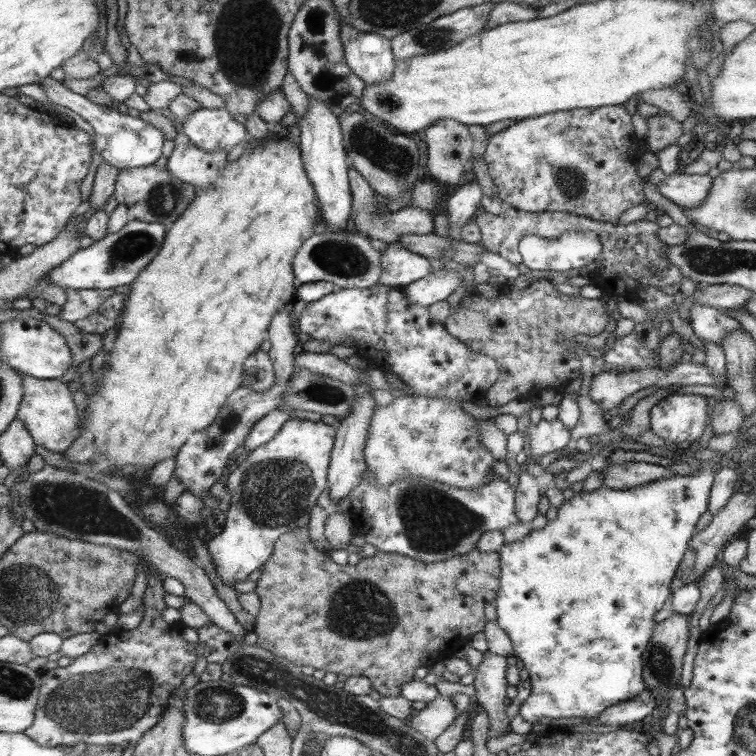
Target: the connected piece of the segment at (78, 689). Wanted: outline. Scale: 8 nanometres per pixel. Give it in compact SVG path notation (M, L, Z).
M145 563L149 565L148 569L144 571L154 571L158 576L150 576L147 574L147 587L143 594L142 606L144 607L143 619L139 622L139 625L132 630L127 630L127 632L119 632L119 629L110 625L106 634L103 634L98 639L98 644L95 644L89 651L85 654L74 658L73 661L65 667L56 667L53 669L41 670L40 678L43 684L40 686L40 692L38 695L38 701L36 702L35 720L28 729L25 729L22 733L28 735L30 739L34 739L41 746L61 746L61 745L117 745L121 749L129 748L129 746L135 747L138 741L147 733L160 717L164 714L165 706L167 705L167 696L169 692L181 684L181 680L193 670L193 664L197 660L197 652L195 652L194 644L189 644L185 640L179 638L179 628L171 628L169 624L165 624L161 620L161 611L167 608L165 604L164 594L162 590L162 580L164 578L153 566L152 564Z

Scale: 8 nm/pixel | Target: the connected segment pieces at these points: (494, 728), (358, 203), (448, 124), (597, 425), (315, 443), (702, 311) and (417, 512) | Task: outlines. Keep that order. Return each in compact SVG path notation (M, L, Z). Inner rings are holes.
M487 652L481 659L477 669L472 672L472 682L475 695L472 700L477 701L479 708L489 718L488 730L490 736L510 732L510 721L505 716L505 687L507 658L495 653Z
M349 166L349 186L353 195L353 220L355 227L359 229L359 234L367 239L381 240L387 244L398 240L399 236L407 236L411 234L423 235L434 233L434 221L430 218L427 209L419 207L403 207L399 210L385 212L385 214L377 214L377 206L375 206L375 192L367 184L367 181L355 169Z
M444 119L428 127L425 134L427 144L427 170L437 183L455 186L464 174L473 156L473 140L465 125Z
M576 394L575 401L579 407L579 418L573 429L569 430L569 445L572 446L579 438L590 437L593 434L599 436L604 431L613 430L613 428L607 428L606 418L602 416L602 410L589 395Z
M293 417L271 441L250 451L230 472L226 479L230 503L224 527L206 543L215 574L223 585L233 587L245 581L249 572L268 561L277 538L309 522L311 507L328 482L335 440L334 426Z
M693 302L689 308L686 320L690 323L691 330L702 342L721 344L723 336L740 328L737 320L719 313L716 308Z
M365 470L364 480L349 493L349 516L352 526L363 534L365 542L377 551L397 553L418 562L431 563L448 560L455 555L462 555L473 550L476 542L484 533L501 530L520 520L516 514L515 490L495 473L489 473L489 481L473 489L459 489L435 480L423 477L403 477L389 485L373 485L371 474Z

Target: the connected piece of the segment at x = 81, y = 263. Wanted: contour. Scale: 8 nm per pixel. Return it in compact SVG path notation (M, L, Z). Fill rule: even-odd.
M129 220L118 232L107 233L103 239L85 248L77 249L67 260L48 272L47 280L64 291L65 288L107 290L107 288L113 289L123 284L131 284L160 252L166 234L167 228L160 223Z

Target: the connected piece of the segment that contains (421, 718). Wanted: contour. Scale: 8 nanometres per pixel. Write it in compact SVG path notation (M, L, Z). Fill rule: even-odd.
M437 694L434 700L427 702L423 710L413 713L408 723L429 742L433 742L452 724L455 718L454 704L449 698Z

